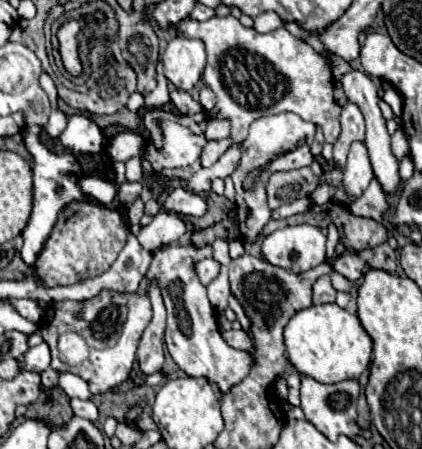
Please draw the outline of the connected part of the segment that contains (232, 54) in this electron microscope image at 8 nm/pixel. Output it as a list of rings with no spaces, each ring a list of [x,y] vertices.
[[[214,16],[204,22],[192,18],[180,20],[176,30],[186,38],[200,38],[206,44],[212,70],[204,70],[202,82],[216,94],[216,106],[206,116],[212,120],[228,120],[230,140],[234,144],[246,138],[248,126],[256,118],[284,110],[320,126],[326,142],[334,144],[338,140],[342,128],[340,106],[332,98],[332,72],[312,46],[294,38],[284,26],[268,34],[258,34],[254,28],[244,28],[234,16]]]

